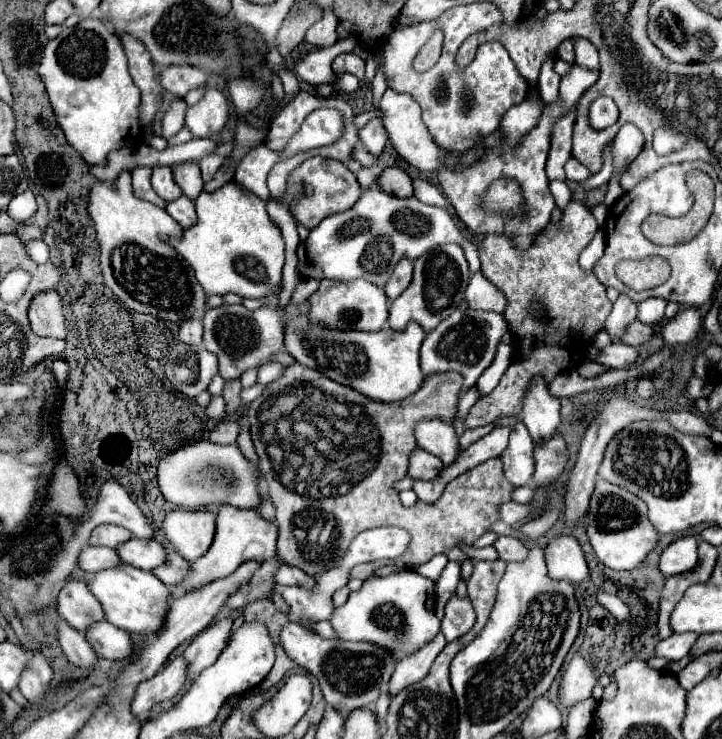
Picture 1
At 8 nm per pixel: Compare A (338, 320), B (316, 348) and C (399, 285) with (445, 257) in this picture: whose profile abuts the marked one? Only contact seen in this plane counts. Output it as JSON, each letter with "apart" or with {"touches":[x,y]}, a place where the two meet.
{"A":{"touches":[388,314]},"B":{"touches":[406,327]},"C":{"touches":[408,285]}}

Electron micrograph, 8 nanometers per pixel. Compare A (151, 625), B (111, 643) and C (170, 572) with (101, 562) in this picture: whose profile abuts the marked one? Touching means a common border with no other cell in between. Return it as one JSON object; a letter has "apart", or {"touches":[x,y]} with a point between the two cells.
{"A":{"touches":[105,568]},"B":"apart","C":"apart"}

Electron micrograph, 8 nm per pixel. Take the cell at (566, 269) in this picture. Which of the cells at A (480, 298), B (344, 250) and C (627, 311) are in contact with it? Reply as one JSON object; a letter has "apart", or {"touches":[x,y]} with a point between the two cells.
{"A":{"touches":[496,288]},"B":{"touches":[478,256]},"C":{"touches":[607,316]}}

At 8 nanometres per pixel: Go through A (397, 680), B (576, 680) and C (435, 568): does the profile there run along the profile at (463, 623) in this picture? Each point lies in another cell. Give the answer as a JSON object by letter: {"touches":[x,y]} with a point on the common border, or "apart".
{"A":{"touches":[444,636]},"B":"apart","C":"apart"}

